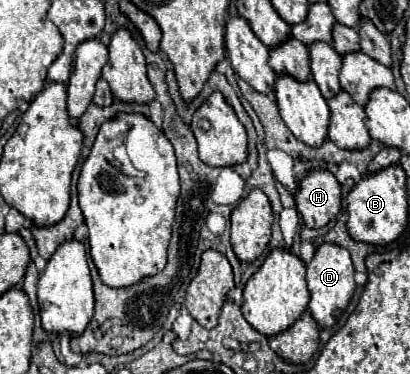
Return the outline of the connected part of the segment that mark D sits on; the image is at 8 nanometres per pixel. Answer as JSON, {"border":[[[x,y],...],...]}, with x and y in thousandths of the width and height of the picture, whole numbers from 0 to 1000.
{"border":[[[790,650],[771,666],[766,693],[751,703],[751,730],[746,730],[746,751],[751,751],[751,778],[756,778],[756,810],[751,810],[751,832],[761,837],[761,848],[790,869],[790,874],[810,874],[829,842],[829,832],[839,832],[854,810],[854,794],[868,773],[868,751],[863,751],[863,709],[854,693],[849,666],[820,655],[820,650]]]}

